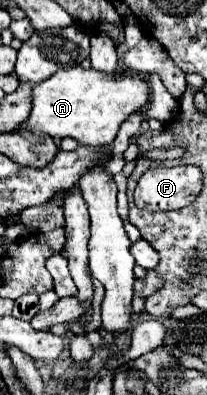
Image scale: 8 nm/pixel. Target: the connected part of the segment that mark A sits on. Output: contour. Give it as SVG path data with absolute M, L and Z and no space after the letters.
M82 66L60 68L52 78L34 86L34 104L30 118L20 126L32 132L44 132L54 140L74 138L84 146L112 144L120 124L150 100L150 86L138 74L102 74Z

